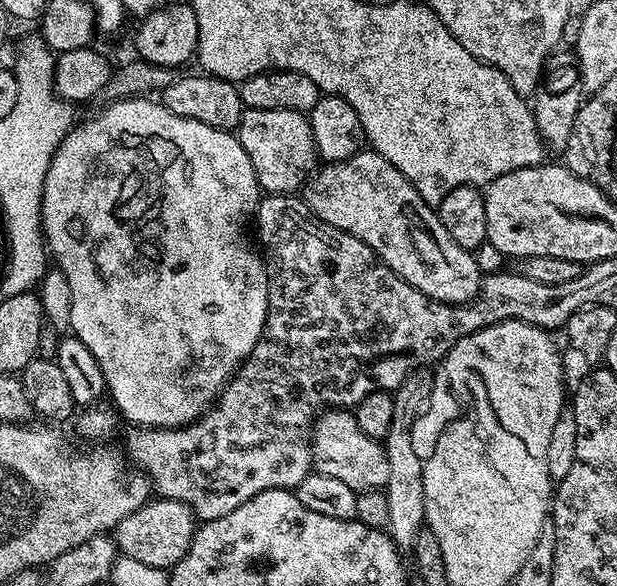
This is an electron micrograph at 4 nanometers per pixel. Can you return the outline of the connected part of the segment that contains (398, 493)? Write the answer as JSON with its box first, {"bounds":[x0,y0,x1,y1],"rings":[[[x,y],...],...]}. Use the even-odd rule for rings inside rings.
{"bounds":[383,368,433,552],"rings":[[[422,368],[413,371],[409,379],[398,388],[392,391],[395,413],[391,420],[391,432],[383,439],[387,464],[391,476],[383,487],[387,496],[388,519],[387,533],[397,549],[402,552],[412,551],[415,544],[415,536],[425,526],[425,497],[423,496],[423,468],[424,462],[415,456],[415,448],[411,448],[411,428],[415,420],[423,412],[427,400],[431,396],[433,387],[433,374],[428,369]]]}

